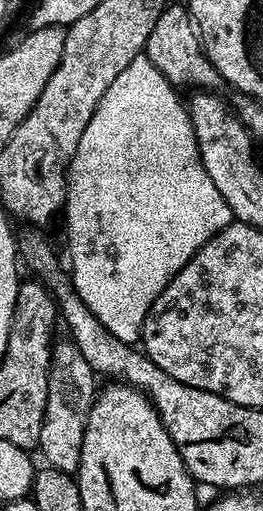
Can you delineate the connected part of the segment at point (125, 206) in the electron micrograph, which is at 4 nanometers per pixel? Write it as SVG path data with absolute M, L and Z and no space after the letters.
M145 55L137 56L107 86L107 94L103 94L91 122L87 122L75 158L69 163L63 217L69 231L73 288L83 298L87 310L127 345L140 341L143 322L171 278L215 233L234 223L223 194L215 190L207 170L203 170L193 124L177 92Z

